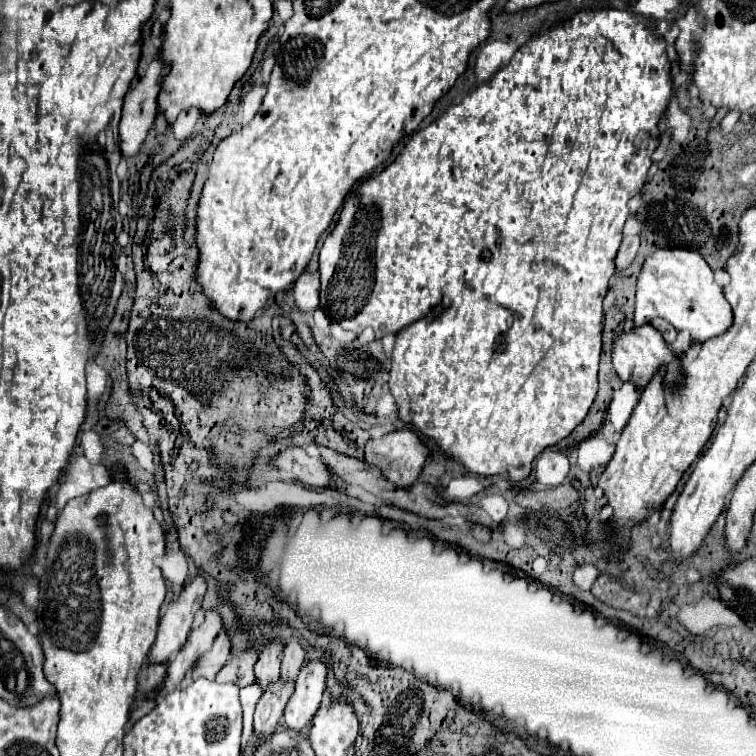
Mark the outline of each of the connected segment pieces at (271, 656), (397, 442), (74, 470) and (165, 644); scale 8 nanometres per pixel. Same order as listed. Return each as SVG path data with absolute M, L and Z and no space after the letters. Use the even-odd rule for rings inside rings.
M273 640L271 644L265 646L265 650L261 652L261 656L255 664L255 678L263 692L269 688L269 684L275 684L279 678L281 652L283 652L283 644L279 640Z
M411 430L385 434L369 440L365 446L365 462L377 466L383 476L399 488L409 488L417 482L427 456L427 446Z
M77 456L73 460L73 464L69 466L65 480L61 480L61 484L57 488L57 494L55 494L57 508L63 508L67 504L67 500L71 500L71 498L79 498L79 496L89 494L91 490L107 486L111 482L113 482L113 478L105 470L105 466L101 466L101 464L95 466L85 456Z
M195 576L181 592L179 602L163 614L159 622L157 640L149 652L149 664L167 664L187 642L187 636L193 628L195 614L199 612L205 596L205 578Z

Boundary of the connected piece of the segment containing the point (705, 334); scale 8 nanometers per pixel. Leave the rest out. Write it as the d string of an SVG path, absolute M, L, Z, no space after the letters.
M683 248L657 250L645 260L637 282L633 328L639 328L659 316L671 322L677 330L687 330L691 342L711 340L731 328L733 310L723 296L723 288L715 282L713 270L701 258L701 254Z

